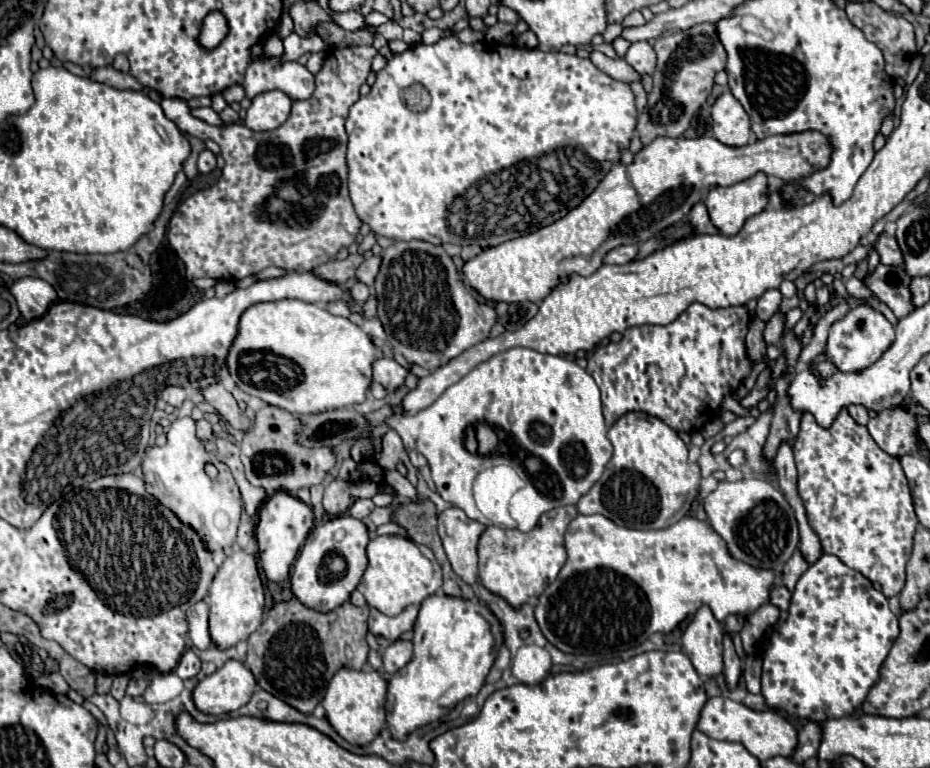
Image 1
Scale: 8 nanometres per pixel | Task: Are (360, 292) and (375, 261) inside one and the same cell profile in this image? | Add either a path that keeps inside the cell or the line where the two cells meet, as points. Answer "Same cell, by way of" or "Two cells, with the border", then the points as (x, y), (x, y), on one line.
Two cells, with the border (356, 279), (361, 280), (362, 282), (364, 282), (364, 284), (367, 284), (369, 286), (369, 289), (372, 290)

